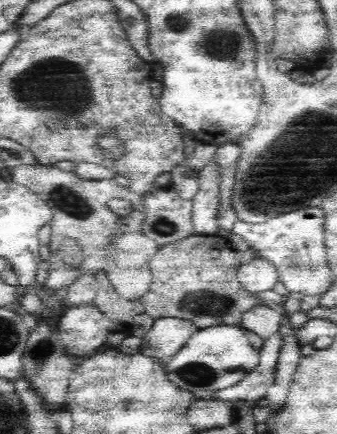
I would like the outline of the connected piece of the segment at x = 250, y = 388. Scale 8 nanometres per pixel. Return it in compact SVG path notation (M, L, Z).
M274 333L270 335L262 349L258 351L260 355L260 363L256 365L254 371L250 371L238 385L218 391L214 395L210 393L200 393L200 399L210 399L210 397L218 397L218 399L226 399L228 403L236 403L236 401L258 401L264 399L268 389L274 385L276 379L276 365L278 365L278 357L284 345L284 337L282 333Z

